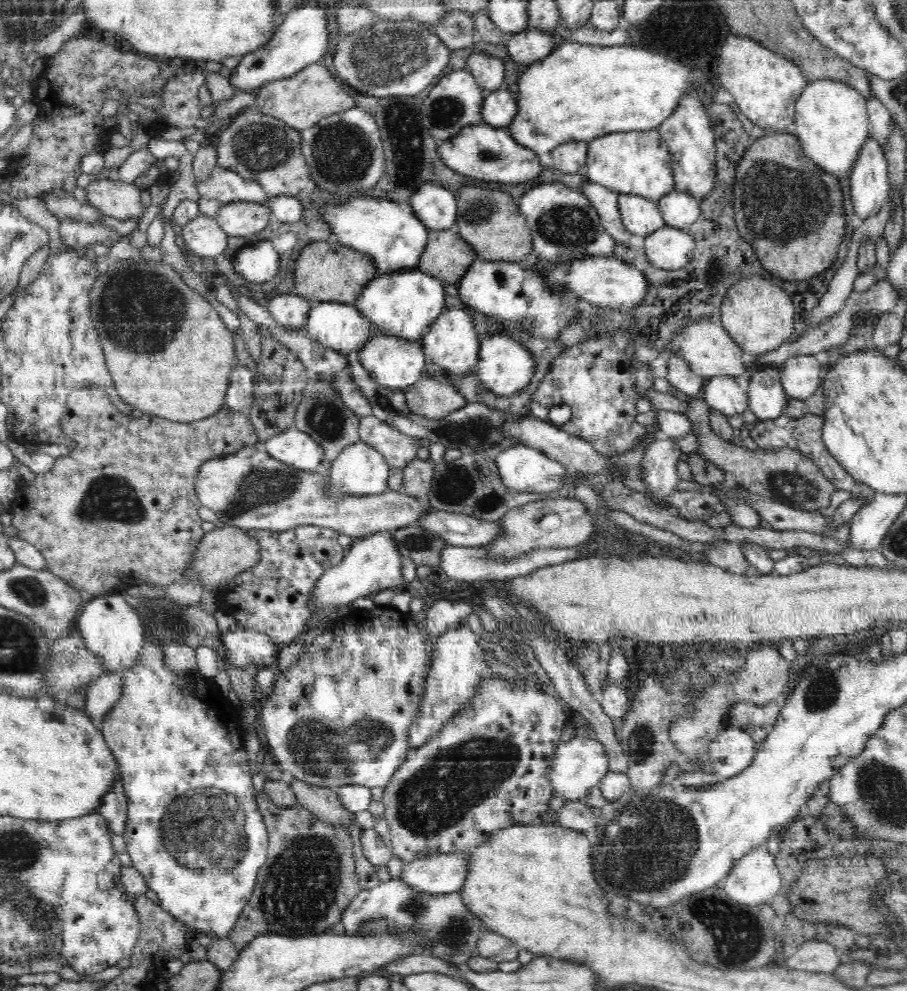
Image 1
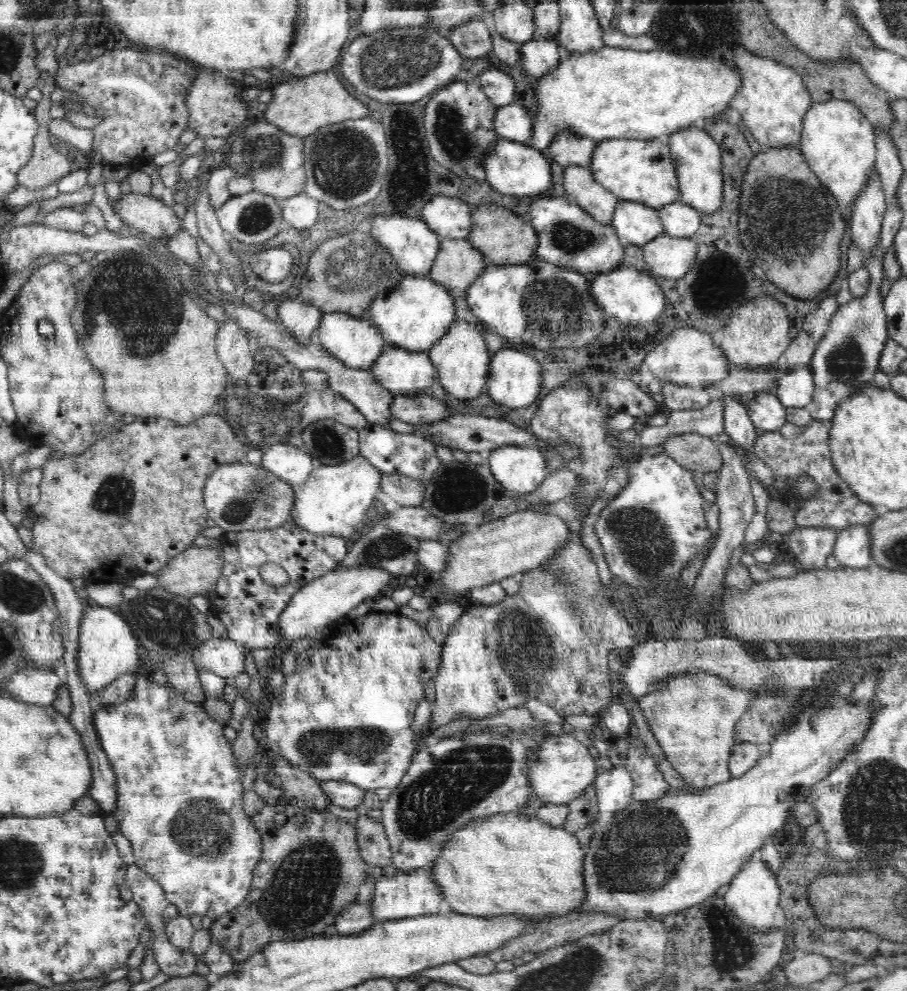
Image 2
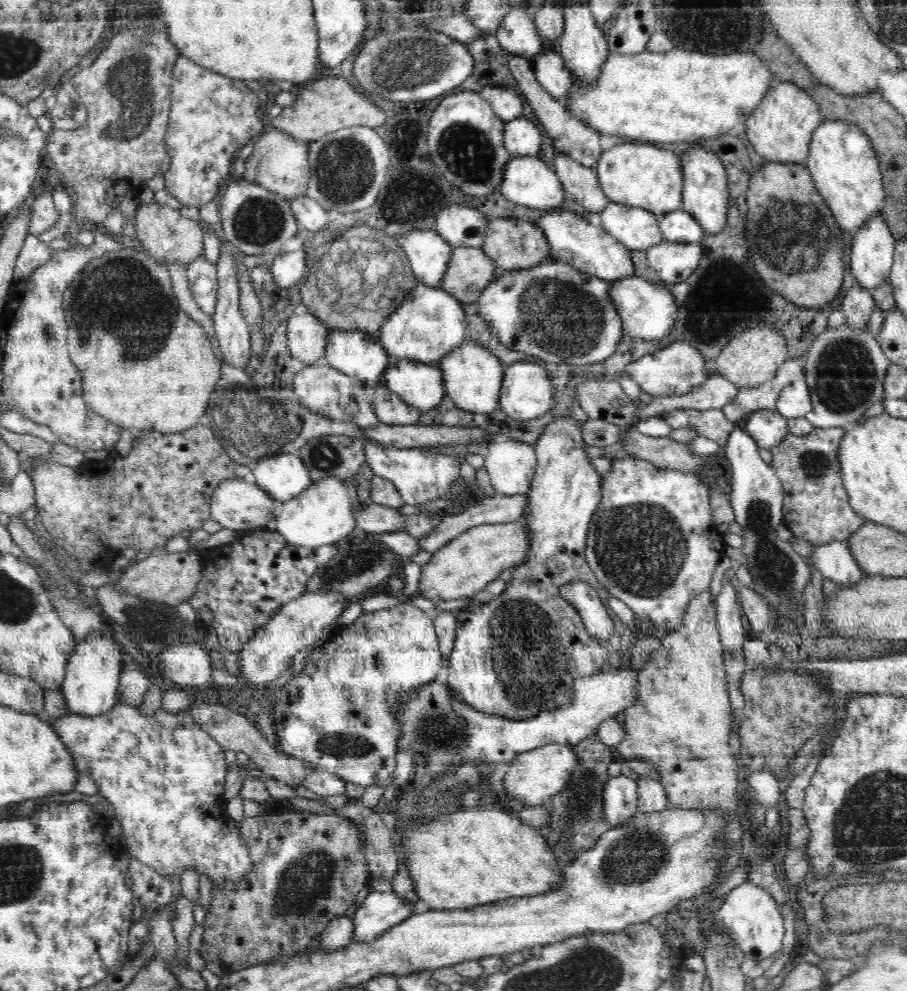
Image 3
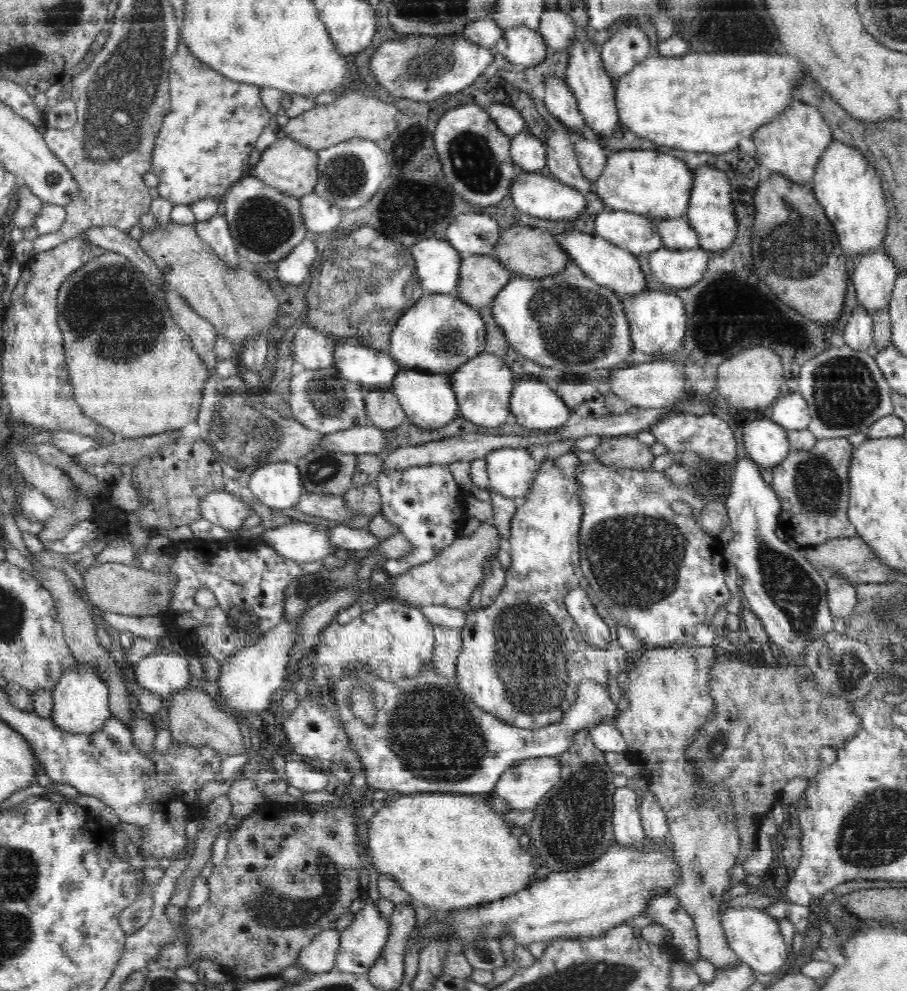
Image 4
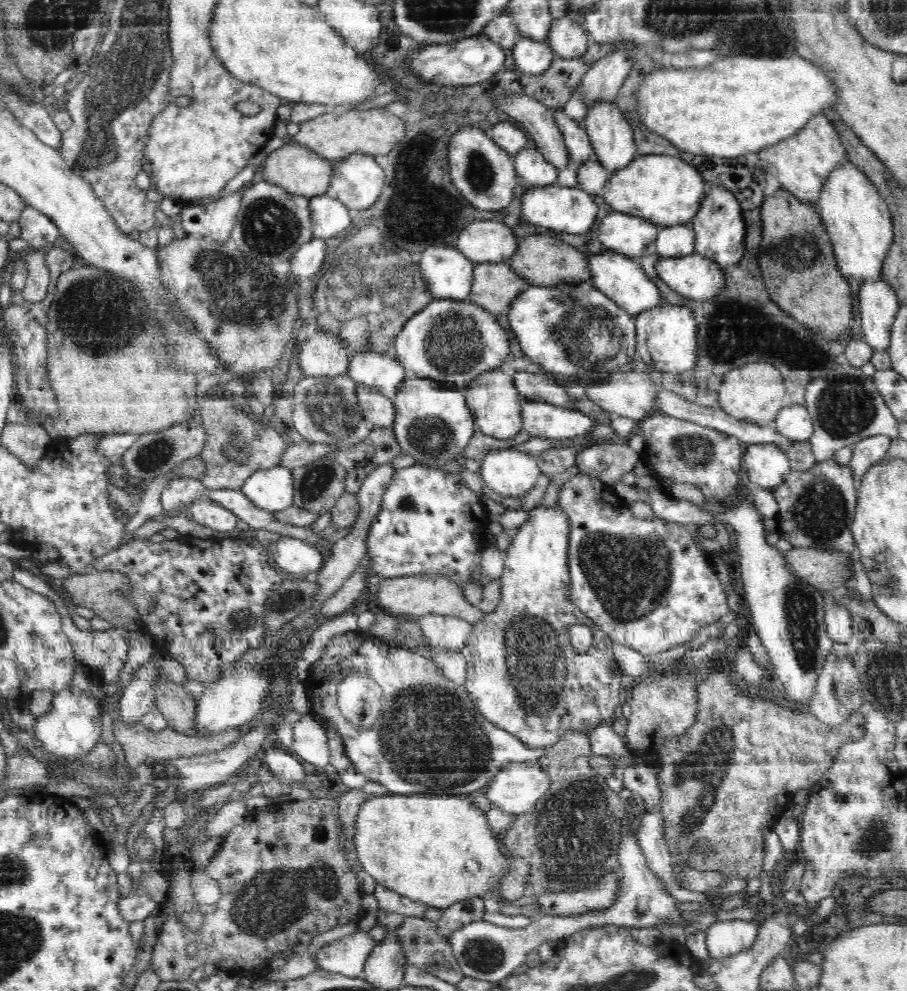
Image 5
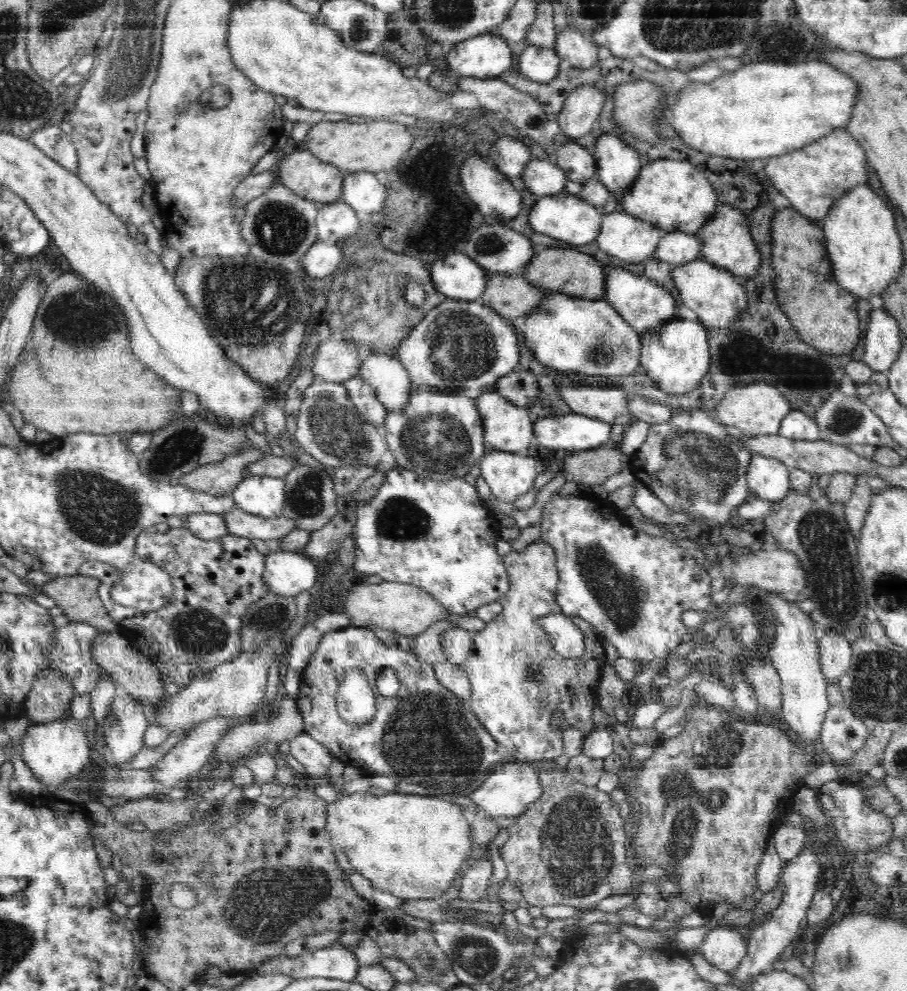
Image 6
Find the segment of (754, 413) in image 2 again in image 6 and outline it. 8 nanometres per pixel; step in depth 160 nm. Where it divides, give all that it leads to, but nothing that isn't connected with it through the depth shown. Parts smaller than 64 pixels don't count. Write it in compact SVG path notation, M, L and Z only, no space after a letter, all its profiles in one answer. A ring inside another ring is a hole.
M754 454L746 472L746 483L754 497L780 502L791 490L789 470L776 458Z

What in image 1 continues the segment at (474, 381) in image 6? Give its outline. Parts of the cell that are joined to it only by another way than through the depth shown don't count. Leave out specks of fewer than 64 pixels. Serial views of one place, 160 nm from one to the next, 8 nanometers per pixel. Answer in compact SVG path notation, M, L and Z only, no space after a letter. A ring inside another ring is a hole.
M418 268L401 269L370 279L355 299L355 307L371 320L379 334L397 335L410 341L421 340L430 324L447 306L444 287L438 279Z

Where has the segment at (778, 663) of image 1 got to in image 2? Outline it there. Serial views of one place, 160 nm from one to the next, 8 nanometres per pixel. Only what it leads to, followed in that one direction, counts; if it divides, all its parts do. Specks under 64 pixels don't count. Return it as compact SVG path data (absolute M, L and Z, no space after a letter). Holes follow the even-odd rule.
M704 671L674 673L659 683L658 690L639 699L638 708L662 747L666 760L682 777L682 789L696 792L728 782L732 778L730 750L735 742L736 722L752 697L766 695L767 692L736 689L726 679Z

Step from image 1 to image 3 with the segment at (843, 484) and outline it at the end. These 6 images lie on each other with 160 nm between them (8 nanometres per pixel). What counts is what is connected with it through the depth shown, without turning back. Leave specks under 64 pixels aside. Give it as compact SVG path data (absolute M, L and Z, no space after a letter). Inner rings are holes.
M814 427L814 430L808 434L808 436L794 436L793 434L789 434L787 432L786 438L782 440L782 442L778 442L778 446L774 446L772 448L772 461L771 461L771 467L776 471L776 474L778 475L778 478L780 479L781 485L783 486L783 493L785 494L785 497L783 498L783 524L788 527L793 536L796 538L803 538L804 540L807 540L808 542L811 542L813 546L823 545L829 542L834 542L838 540L847 540L847 538L854 534L862 525L864 525L867 521L865 520L865 517L863 517L861 514L856 514L849 503L849 498L847 495L847 490L845 489L845 486L843 485L842 480L842 473L840 468L840 461L838 458L838 452L840 450L840 444L842 444L842 438L844 438L844 434L846 434L846 430L843 428L816 428Z

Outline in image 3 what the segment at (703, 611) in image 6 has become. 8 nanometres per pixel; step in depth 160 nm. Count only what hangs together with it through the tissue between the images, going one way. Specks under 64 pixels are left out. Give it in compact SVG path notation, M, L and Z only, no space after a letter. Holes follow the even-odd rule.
M624 457L623 459L612 458L612 469L601 480L601 499L589 524L589 531L586 543L586 561L590 564L590 570L594 570L594 576L598 582L606 588L608 595L624 602L631 608L638 619L649 620L658 628L657 634L660 636L677 632L683 624L688 604L694 601L699 595L710 589L710 584L716 572L716 566L723 556L725 556L726 544L716 525L711 521L710 493L707 486L700 480L697 473L682 472L681 470L666 469L654 466L651 462L640 460L634 457Z

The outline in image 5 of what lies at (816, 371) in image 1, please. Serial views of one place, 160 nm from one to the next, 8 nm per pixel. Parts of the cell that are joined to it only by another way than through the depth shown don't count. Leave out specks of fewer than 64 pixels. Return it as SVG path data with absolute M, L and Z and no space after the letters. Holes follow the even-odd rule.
M787 402L774 421L778 433L791 440L808 440L812 436L813 422L805 404Z

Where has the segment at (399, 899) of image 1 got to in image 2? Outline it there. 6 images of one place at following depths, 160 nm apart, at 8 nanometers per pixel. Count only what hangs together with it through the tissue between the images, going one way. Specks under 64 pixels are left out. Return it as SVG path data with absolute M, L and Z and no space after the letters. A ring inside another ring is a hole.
M370 900L346 906L335 918L334 928L338 935L356 935L369 929L374 923Z

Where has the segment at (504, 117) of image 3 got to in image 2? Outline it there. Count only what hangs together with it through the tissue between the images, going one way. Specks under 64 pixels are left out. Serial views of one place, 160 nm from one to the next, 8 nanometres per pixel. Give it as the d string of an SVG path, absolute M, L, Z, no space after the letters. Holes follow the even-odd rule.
M495 67L490 68L481 72L477 80L481 84L482 91L497 109L514 103L514 80L502 70L497 70Z

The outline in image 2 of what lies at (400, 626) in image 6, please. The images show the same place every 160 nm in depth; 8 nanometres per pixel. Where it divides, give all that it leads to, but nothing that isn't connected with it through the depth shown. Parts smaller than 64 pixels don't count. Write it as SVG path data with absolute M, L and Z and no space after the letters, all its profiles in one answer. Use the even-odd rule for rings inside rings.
M527 508L481 524L448 544L450 558L446 570L440 572L440 588L447 599L454 599L450 596L467 594L517 573L540 568L560 550L570 533L570 528L560 517Z

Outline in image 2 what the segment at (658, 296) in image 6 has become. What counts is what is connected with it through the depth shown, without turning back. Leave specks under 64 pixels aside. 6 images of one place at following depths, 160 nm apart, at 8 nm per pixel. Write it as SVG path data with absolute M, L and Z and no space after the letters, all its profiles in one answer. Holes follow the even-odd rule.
M539 196L527 212L530 225L538 233L535 258L550 261L563 269L587 276L590 273L608 272L623 265L624 243L611 226L594 220L574 200L562 197Z

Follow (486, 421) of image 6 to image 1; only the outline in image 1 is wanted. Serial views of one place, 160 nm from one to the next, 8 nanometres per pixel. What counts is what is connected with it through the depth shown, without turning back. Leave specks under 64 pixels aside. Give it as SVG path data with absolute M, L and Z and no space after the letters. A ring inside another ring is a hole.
M446 306L442 314L438 316L427 328L426 334L422 336L422 350L425 360L430 361L450 378L464 378L473 372L478 363L479 341L478 334L474 329L471 313L466 308Z

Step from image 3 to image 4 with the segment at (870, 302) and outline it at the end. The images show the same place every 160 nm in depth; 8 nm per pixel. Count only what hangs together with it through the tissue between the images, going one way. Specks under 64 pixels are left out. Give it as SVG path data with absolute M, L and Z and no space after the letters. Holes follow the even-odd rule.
M857 306L843 329L845 345L867 352L873 342L873 315L865 308Z

